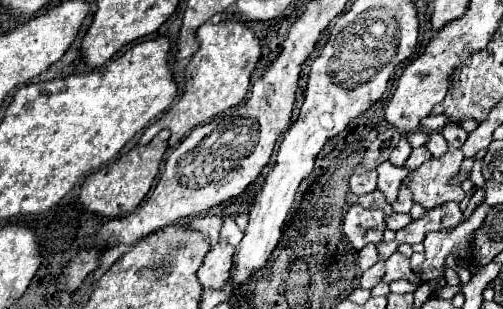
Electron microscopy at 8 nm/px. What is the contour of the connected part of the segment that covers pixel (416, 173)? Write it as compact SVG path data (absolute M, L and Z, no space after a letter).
M449 148L443 156L431 158L421 164L421 168L413 170L405 184L413 194L413 202L421 204L425 210L433 210L449 200L461 202L465 192L461 188L449 188L449 180L459 172L463 162L463 152L457 148Z

